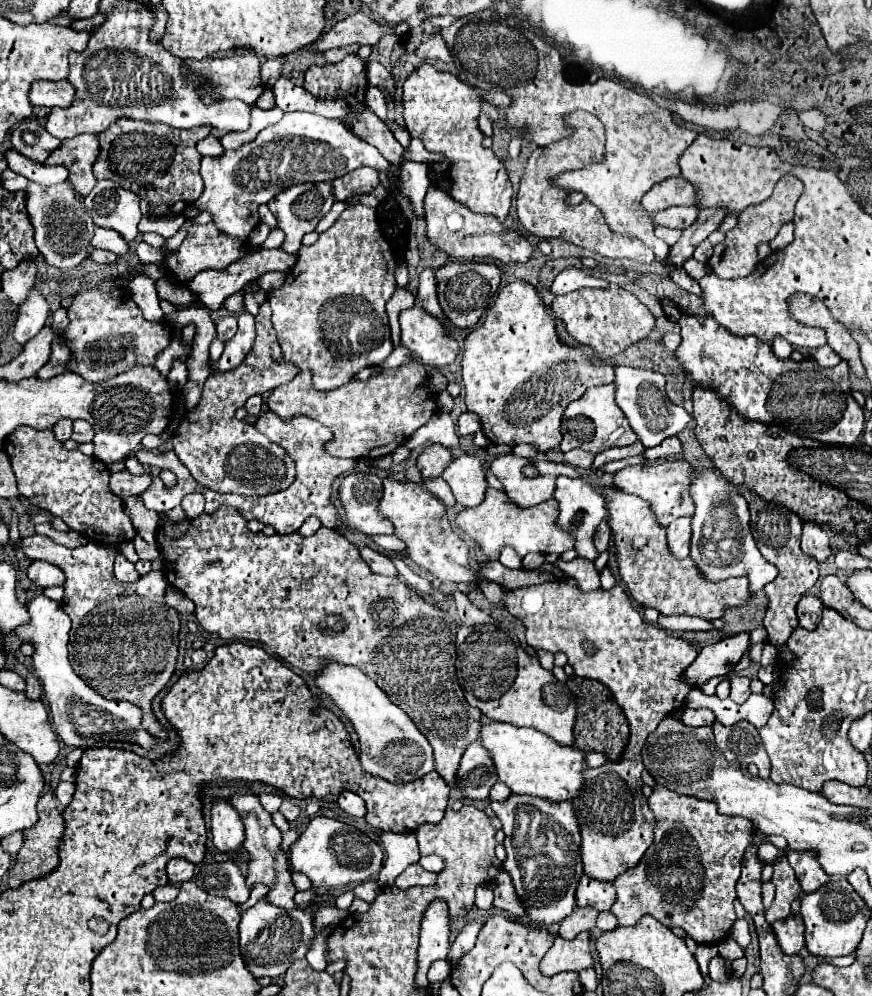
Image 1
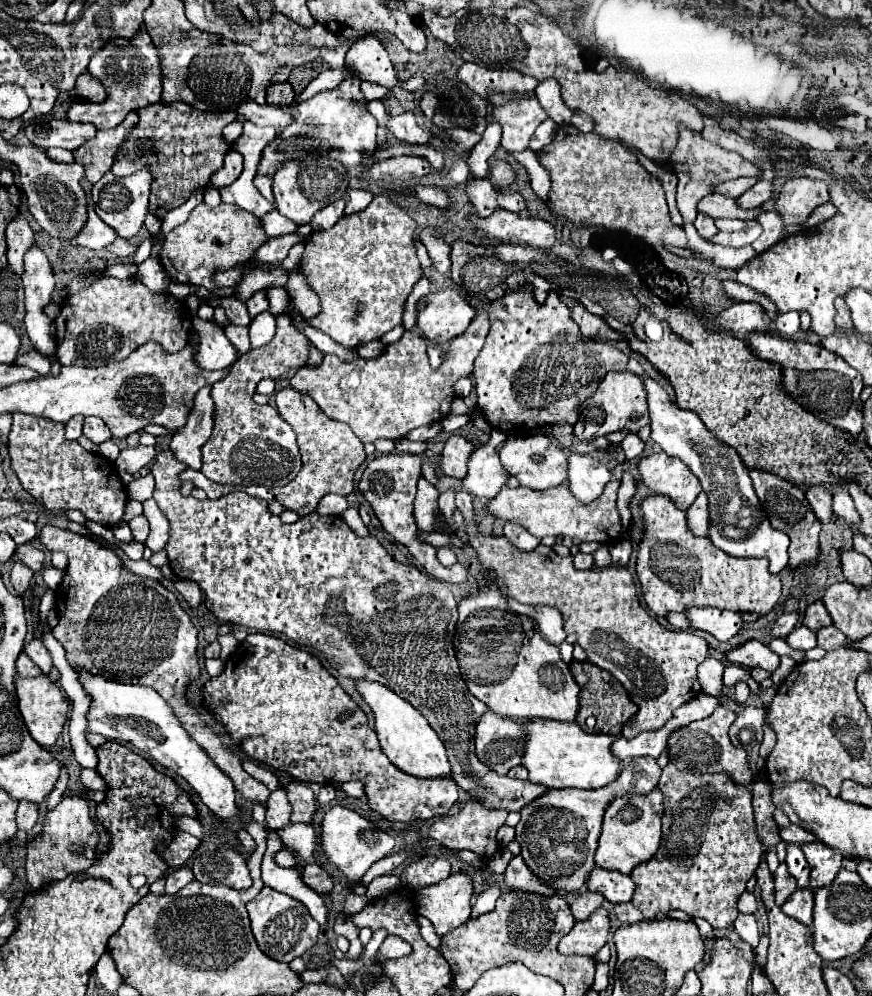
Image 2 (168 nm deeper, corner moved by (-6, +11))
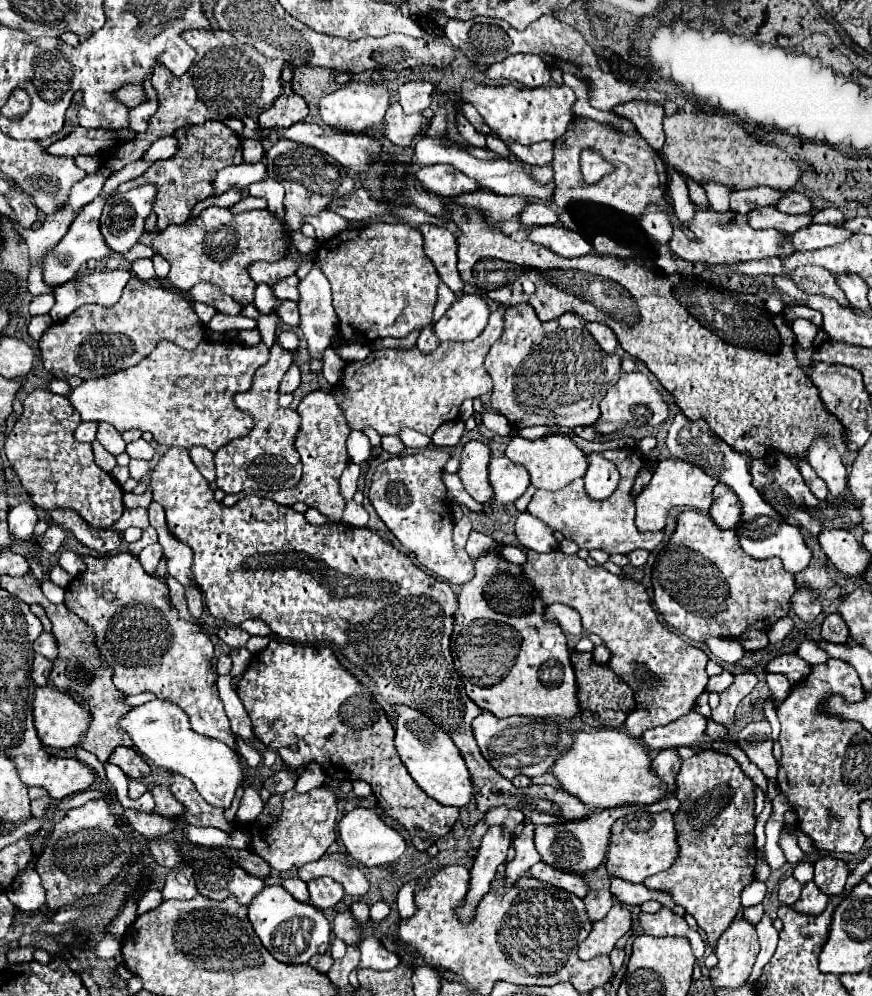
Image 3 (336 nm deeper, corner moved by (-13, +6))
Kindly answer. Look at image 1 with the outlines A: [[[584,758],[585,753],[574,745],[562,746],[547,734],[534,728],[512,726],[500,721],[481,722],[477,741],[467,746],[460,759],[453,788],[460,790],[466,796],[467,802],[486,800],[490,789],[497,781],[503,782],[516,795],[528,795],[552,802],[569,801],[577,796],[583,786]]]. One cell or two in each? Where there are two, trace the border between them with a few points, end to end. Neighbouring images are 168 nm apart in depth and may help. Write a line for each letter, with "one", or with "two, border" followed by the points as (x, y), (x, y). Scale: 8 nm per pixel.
A: two, border (477, 741), (487, 751), (498, 780)

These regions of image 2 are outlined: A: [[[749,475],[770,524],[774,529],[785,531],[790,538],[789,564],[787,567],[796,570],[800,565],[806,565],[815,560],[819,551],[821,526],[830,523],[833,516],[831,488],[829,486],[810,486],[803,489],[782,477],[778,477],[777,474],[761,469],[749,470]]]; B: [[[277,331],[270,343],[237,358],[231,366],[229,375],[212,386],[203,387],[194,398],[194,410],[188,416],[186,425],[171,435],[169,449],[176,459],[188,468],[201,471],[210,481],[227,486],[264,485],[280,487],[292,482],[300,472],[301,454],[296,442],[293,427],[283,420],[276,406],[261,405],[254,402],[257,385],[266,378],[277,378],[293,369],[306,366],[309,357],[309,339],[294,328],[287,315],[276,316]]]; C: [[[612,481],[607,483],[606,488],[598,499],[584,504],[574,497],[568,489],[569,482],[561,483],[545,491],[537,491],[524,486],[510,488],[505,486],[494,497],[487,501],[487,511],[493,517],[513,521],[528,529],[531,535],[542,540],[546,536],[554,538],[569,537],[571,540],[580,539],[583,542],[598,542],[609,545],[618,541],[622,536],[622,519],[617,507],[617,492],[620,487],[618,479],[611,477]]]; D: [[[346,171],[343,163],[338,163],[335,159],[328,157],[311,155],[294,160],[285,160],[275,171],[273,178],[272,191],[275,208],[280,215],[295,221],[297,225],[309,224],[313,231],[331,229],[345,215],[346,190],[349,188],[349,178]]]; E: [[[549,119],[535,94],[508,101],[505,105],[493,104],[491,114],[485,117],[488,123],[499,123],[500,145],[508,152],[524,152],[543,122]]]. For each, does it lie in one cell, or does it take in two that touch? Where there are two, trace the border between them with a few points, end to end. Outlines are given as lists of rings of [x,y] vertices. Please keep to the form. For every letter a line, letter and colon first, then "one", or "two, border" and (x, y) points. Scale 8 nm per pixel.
A: two, border (804, 489), (805, 497), (821, 525)
B: two, border (211, 386), (209, 395), (214, 406), (214, 419), (211, 432), (200, 450), (201, 470)
C: one
D: two, border (345, 197), (323, 206), (309, 223)
E: one

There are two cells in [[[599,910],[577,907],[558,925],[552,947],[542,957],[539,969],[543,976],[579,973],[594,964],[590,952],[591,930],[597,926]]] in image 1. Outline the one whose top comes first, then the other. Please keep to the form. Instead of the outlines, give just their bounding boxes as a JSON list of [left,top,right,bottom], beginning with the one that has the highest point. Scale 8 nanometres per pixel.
[[558,907,599,940],[539,932,594,976]]

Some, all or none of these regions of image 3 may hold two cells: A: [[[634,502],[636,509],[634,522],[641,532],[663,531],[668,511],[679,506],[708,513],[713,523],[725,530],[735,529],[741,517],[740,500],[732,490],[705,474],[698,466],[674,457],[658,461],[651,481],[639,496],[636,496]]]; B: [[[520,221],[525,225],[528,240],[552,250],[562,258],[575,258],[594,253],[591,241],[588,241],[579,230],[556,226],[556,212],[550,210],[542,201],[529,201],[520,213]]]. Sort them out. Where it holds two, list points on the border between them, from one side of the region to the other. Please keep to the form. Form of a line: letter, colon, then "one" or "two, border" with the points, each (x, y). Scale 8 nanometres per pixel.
A: two, border (718, 483), (712, 489), (708, 512)
B: two, border (554, 224), (539, 225), (525, 227)

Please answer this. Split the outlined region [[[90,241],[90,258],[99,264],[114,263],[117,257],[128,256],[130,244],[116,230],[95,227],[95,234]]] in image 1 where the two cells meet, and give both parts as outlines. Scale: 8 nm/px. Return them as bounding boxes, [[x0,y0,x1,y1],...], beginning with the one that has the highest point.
[[90,227,130,257],[89,248,117,265]]

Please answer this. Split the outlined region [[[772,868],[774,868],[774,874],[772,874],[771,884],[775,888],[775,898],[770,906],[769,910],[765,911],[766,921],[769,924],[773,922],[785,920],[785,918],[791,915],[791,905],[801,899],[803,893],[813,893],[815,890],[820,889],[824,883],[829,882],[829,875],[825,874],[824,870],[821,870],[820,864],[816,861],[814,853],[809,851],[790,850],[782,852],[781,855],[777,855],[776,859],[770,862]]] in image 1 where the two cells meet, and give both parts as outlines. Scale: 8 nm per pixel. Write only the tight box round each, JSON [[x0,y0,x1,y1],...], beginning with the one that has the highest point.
[[787,849,829,893],[765,852,802,924]]

